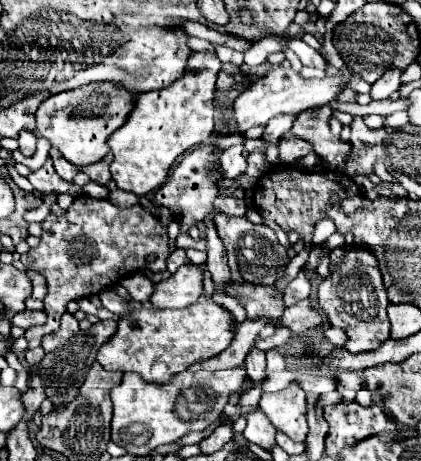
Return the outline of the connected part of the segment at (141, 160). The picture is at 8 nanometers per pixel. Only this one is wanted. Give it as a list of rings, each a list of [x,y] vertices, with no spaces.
[[[193,54],[189,58],[189,70],[183,78],[175,80],[163,90],[143,92],[135,98],[135,108],[129,122],[115,130],[109,138],[109,148],[113,152],[111,176],[117,188],[145,196],[161,184],[169,174],[171,164],[185,150],[197,142],[205,142],[213,132],[213,94],[215,82],[221,72],[221,60],[213,54]]]

